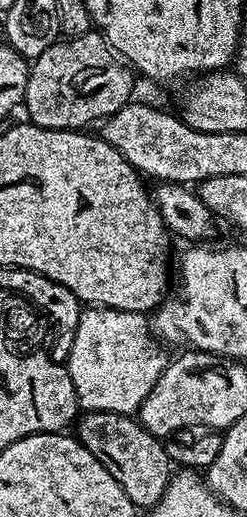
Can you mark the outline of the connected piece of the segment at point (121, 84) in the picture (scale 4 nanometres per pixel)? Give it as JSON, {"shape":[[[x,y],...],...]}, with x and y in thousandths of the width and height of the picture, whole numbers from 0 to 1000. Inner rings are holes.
{"shape":[[[397,62],[231,77],[121,122],[93,205],[126,226],[113,230],[130,244],[332,253],[413,238],[417,230],[457,224],[457,217],[534,195],[543,149],[534,130]]]}

